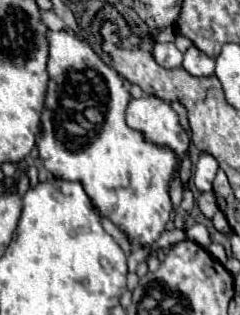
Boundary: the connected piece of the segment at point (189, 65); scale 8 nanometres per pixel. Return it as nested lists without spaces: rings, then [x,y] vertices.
[[[190,47],[186,53],[184,53],[184,63],[182,67],[194,75],[194,77],[210,77],[214,75],[214,59],[210,59],[208,55],[204,55],[202,51],[198,51],[196,47]]]

